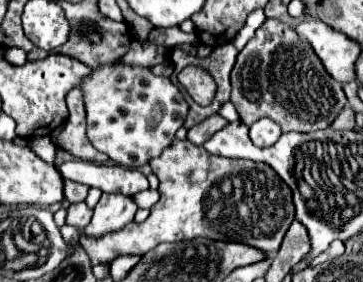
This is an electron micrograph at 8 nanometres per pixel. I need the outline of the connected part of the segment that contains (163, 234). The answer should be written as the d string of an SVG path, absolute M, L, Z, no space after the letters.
M175 139L159 157L153 157L149 165L159 177L161 199L151 207L151 215L143 223L133 221L101 239L83 237L81 245L93 265L111 263L119 253L145 255L163 241L173 243L193 237L247 243L263 249L269 257L279 251L281 239L295 219L295 207L291 189L269 165L249 159L217 157L187 139Z

